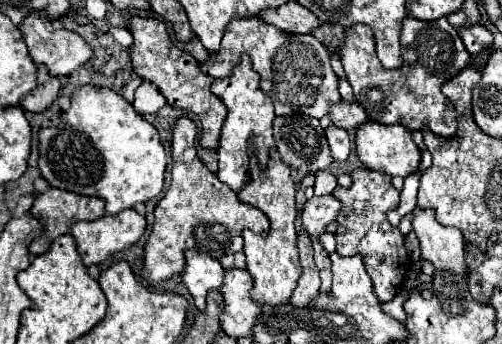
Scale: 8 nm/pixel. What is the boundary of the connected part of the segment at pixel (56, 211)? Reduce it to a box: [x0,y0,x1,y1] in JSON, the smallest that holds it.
[28,187,106,255]

